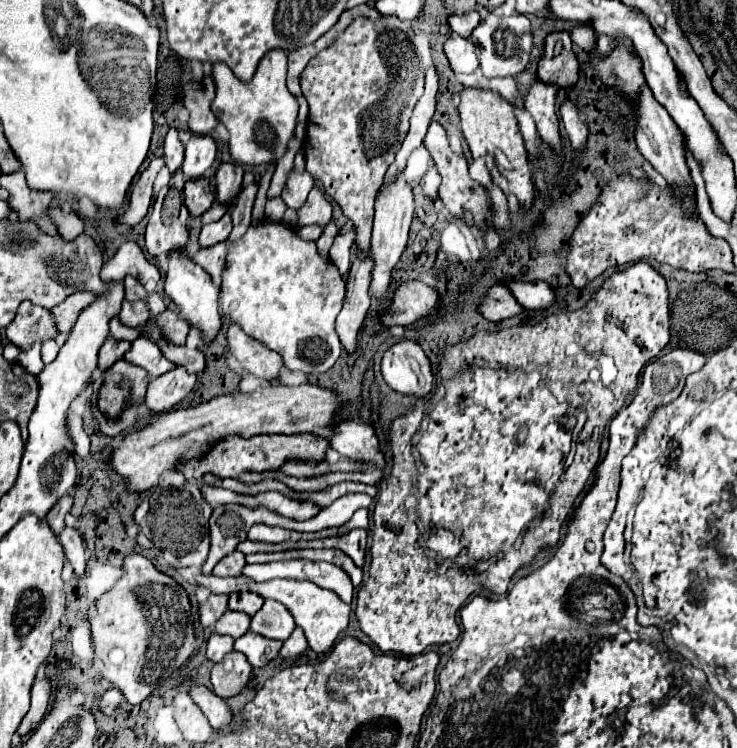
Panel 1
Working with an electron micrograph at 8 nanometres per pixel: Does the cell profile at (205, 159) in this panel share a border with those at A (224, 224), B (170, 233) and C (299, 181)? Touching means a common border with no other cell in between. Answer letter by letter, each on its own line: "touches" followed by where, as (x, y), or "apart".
A: apart
B: apart
C: apart

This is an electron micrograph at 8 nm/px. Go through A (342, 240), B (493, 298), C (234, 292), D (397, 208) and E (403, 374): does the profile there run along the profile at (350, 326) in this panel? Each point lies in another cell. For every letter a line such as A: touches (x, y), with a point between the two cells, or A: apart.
A: touches (351, 260)
B: apart
C: touches (337, 317)
D: touches (370, 274)
E: apart

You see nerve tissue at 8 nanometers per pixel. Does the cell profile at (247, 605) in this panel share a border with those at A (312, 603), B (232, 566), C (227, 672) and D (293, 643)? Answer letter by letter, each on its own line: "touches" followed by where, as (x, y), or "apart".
A: touches (248, 591)
B: apart
C: apart
D: apart

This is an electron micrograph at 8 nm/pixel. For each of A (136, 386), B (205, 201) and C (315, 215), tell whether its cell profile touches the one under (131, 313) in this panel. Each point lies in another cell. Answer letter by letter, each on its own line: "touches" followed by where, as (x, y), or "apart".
A: apart
B: apart
C: apart

